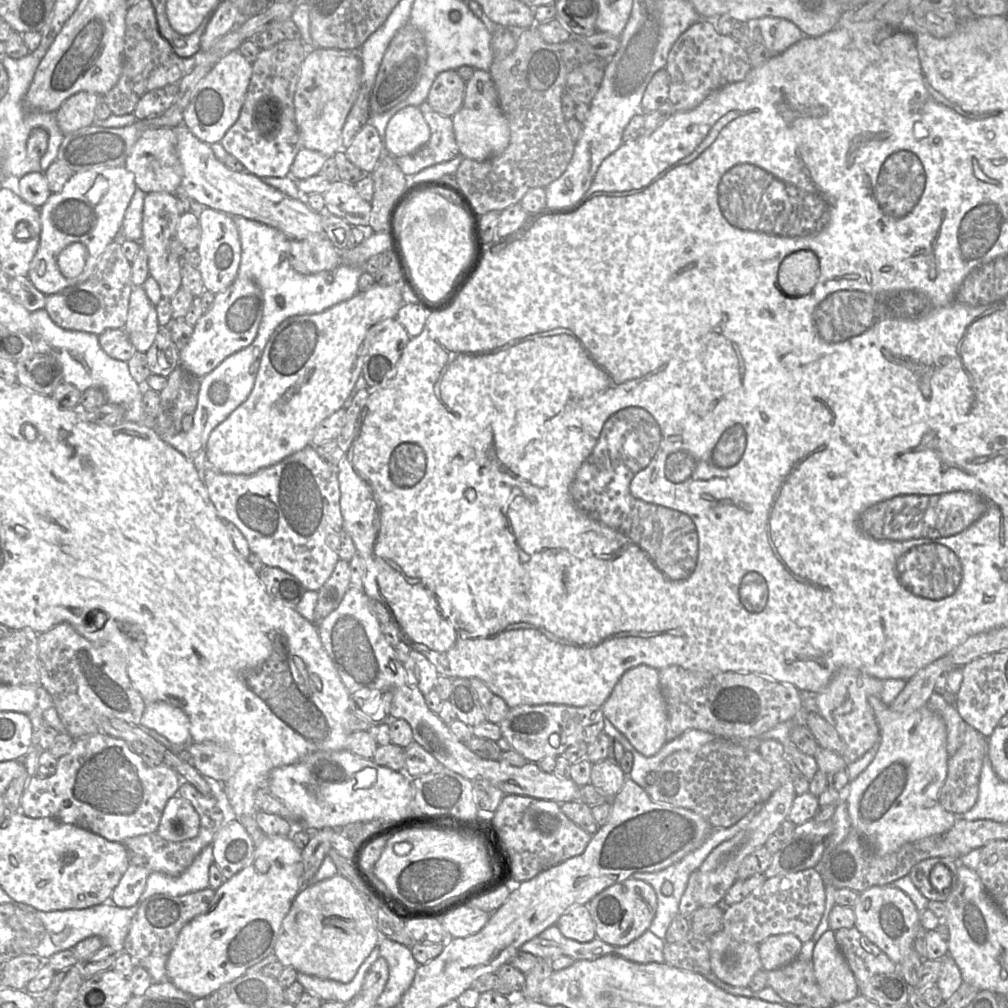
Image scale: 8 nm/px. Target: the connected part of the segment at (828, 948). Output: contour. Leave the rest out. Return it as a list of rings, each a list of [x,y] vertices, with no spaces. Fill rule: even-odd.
[[[827,930],[813,950],[813,971],[821,990],[834,1003],[850,1001],[859,995],[857,981],[838,949],[834,932]]]

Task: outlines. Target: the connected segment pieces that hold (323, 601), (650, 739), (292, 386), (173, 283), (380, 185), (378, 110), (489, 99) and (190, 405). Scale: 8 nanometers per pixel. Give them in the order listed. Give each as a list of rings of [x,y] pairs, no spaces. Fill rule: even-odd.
[[[339,559],[327,581],[317,591],[318,600],[314,611],[314,623],[319,624],[342,601],[350,584],[350,565]]]
[[[644,664],[628,669],[617,681],[601,709],[604,716],[642,755],[654,756],[667,742],[667,709],[657,669]]]
[[[374,285],[365,292],[316,314],[295,315],[284,320],[266,344],[254,387],[248,398],[210,434],[208,465],[225,474],[251,475],[311,445],[318,425],[343,408],[359,376],[370,343],[387,321],[396,319],[403,304],[401,285]]]
[[[151,192],[145,194],[140,246],[147,254],[149,275],[156,280],[162,297],[166,299],[171,299],[181,288],[181,258],[173,254],[170,248],[170,239],[176,237],[180,216],[173,193]]]
[[[384,154],[371,173],[374,193],[367,233],[383,232],[390,206],[398,198],[409,177],[406,177],[390,154]]]
[[[407,23],[397,31],[391,40],[370,94],[371,114],[382,114],[404,101],[419,82],[427,61],[427,46],[423,34]]]
[[[475,69],[466,82],[464,101],[453,115],[453,129],[460,155],[475,161],[484,161],[500,155],[510,142],[510,128],[498,100],[495,84],[489,71]]]
[[[181,363],[167,377],[167,385],[159,392],[160,408],[155,418],[158,435],[175,435],[182,431],[182,418],[193,414],[198,403],[201,378]]]

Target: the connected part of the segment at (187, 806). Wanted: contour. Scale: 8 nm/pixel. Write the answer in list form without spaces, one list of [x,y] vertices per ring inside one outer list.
[[[175,795],[164,808],[157,835],[167,841],[181,842],[197,836],[200,828],[200,817],[192,804]]]

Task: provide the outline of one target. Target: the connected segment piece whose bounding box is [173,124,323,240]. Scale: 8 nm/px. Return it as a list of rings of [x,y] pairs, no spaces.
[[[184,125],[173,128],[177,137],[177,154],[183,167],[181,188],[188,197],[198,203],[230,216],[241,216],[271,226],[283,232],[291,240],[303,240],[312,234],[323,233],[322,214],[311,210],[304,200],[293,199],[281,191],[265,184],[263,180],[248,171],[236,172],[229,169],[224,162],[219,161],[210,145],[200,141]]]

